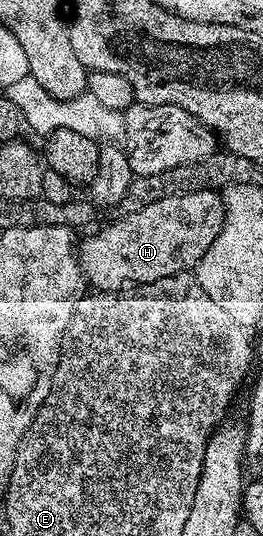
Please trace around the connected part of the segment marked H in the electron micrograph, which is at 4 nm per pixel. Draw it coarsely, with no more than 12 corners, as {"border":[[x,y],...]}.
{"border":[[217,191],[172,194],[77,245],[91,289],[193,269],[224,226]]}

